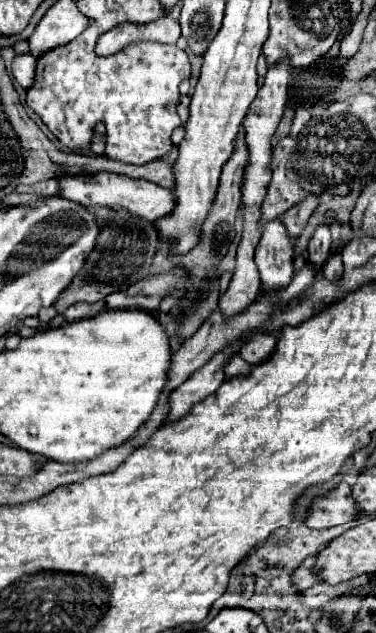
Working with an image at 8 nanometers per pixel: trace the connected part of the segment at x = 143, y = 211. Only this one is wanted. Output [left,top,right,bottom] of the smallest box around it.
[58,174,176,222]

